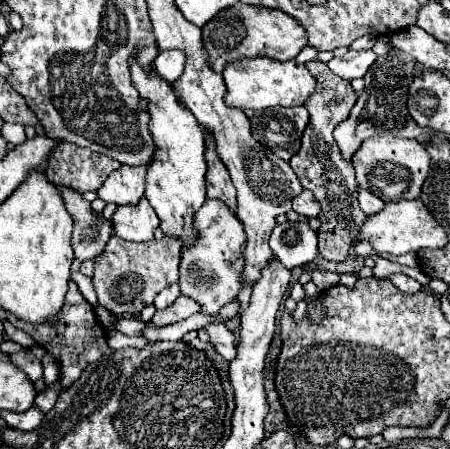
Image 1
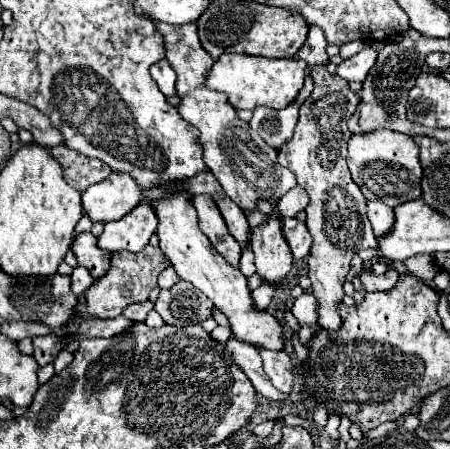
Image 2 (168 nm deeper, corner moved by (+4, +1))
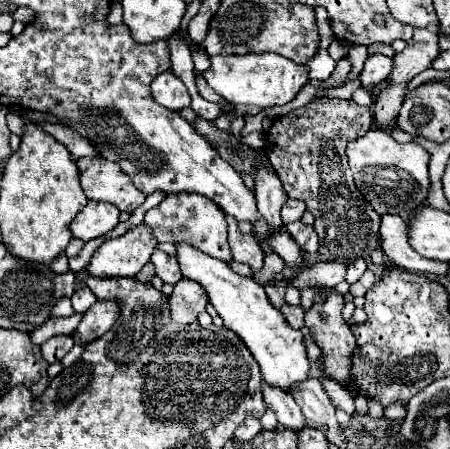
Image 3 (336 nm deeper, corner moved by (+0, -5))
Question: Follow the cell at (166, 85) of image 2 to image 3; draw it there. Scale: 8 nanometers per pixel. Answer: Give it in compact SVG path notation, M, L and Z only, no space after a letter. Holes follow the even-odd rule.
M170 71L160 73L152 81L150 91L152 91L152 99L156 99L156 103L160 103L162 107L166 107L170 111L180 111L190 105L188 89Z

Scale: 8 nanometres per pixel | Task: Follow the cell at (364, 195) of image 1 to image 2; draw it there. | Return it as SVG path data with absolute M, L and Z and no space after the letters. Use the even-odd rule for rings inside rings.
M370 201L366 205L366 213L368 213L368 219L372 223L376 237L382 237L390 231L390 227L394 223L394 211L388 205L384 205L380 201Z

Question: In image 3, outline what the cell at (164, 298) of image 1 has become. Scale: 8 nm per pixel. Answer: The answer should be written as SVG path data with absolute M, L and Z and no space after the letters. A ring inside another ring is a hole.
M156 249L156 251L152 253L152 263L154 263L156 275L158 275L164 283L176 285L176 283L182 279L180 267L178 267L178 263L176 263L176 257L170 257L170 255L166 255L164 251Z

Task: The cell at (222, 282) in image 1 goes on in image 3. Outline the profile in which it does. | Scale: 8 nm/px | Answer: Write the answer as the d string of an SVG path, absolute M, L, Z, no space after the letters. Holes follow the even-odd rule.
M166 195L166 199L150 209L144 217L146 227L152 229L158 243L188 243L204 253L210 253L213 258L222 259L224 262L233 259L230 245L228 245L228 225L226 215L212 203L210 199L204 199L202 195Z

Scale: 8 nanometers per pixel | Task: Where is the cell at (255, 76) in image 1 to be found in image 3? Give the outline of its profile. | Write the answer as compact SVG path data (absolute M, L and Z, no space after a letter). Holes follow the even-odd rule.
M246 53L246 55L216 55L210 57L210 67L204 71L208 85L232 105L256 105L260 109L284 105L308 83L308 67L298 65L276 53Z

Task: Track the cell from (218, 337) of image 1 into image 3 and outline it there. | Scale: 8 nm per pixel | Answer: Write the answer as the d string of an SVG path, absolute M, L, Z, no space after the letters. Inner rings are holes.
M262 385L262 393L264 393L266 405L274 409L280 425L284 425L290 431L300 431L306 427L306 417L290 393L280 391L278 387L270 387L270 385Z

